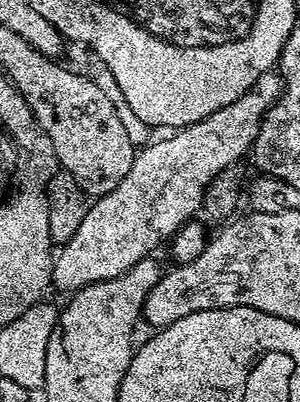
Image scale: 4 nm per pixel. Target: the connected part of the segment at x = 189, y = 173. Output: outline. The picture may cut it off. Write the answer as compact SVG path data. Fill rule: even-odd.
M276 69L268 70L263 76L259 76L259 80L255 80L255 84L251 84L247 92L243 92L243 96L239 96L231 104L211 112L211 116L203 120L174 129L170 138L161 138L158 142L153 140L140 147L133 155L133 163L127 176L123 176L123 180L119 180L119 184L115 184L111 192L90 205L79 230L56 251L52 289L76 292L84 286L90 286L92 282L108 282L118 278L120 274L130 273L139 260L154 253L153 248L160 242L168 243L194 217L193 212L202 209L202 198L211 180L229 165L238 163L244 153L246 155L252 151L261 121L277 102L282 85L280 73Z

